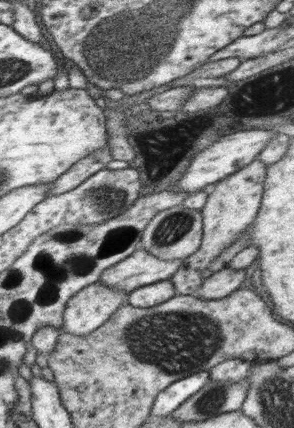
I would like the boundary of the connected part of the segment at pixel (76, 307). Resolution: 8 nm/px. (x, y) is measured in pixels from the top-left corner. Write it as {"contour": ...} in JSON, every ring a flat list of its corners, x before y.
{"contour":[[100,281,88,285,66,303,60,331,88,335,122,307,126,292,106,288]]}

